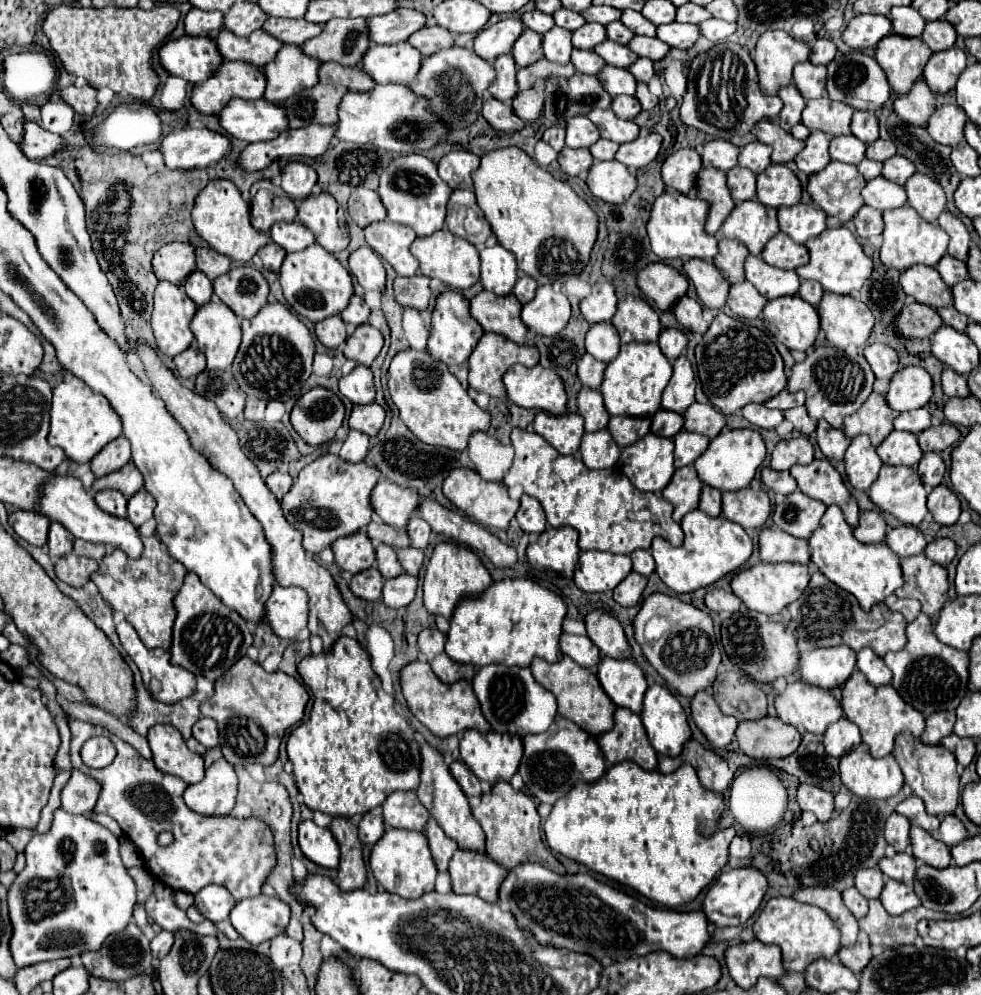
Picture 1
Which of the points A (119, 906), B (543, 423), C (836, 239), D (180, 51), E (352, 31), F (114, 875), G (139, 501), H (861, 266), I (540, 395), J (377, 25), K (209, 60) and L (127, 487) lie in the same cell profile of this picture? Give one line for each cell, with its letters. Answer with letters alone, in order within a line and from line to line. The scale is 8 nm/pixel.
A F
B
C H
D K
E
G
I
J
L

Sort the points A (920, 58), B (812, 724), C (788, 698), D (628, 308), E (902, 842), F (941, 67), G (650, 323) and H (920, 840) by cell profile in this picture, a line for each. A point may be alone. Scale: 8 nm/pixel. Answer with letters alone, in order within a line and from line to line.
A
B C
D G
E
F
H

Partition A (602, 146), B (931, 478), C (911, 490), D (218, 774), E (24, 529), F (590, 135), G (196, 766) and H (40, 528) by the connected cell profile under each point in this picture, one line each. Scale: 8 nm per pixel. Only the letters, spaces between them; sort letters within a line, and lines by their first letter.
A
B
C
D
E H
F
G

